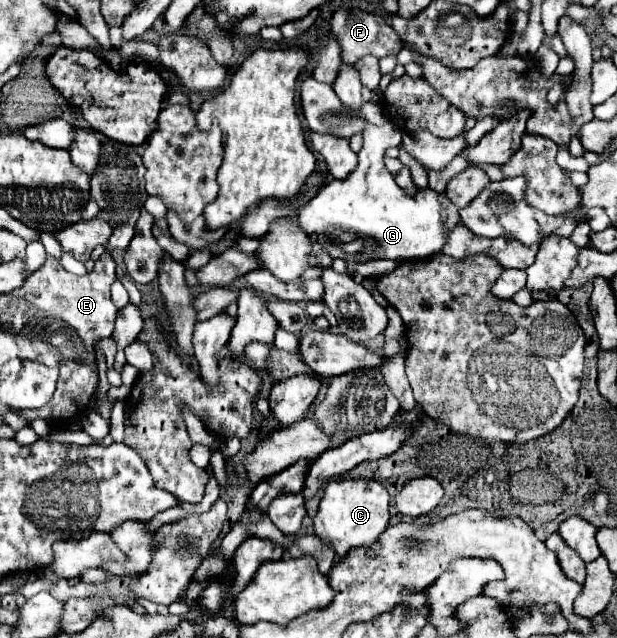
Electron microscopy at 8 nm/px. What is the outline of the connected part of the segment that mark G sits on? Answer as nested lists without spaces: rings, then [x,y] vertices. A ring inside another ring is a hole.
[[[341,62],[339,66],[339,76],[335,80],[335,94],[343,102],[343,106],[357,116],[365,128],[363,128],[363,148],[359,150],[359,166],[343,180],[331,180],[327,182],[315,198],[311,198],[301,210],[299,210],[299,222],[301,228],[307,234],[317,232],[319,242],[323,244],[325,252],[333,258],[343,258],[345,262],[367,262],[367,260],[379,260],[379,258],[389,258],[389,260],[419,260],[427,258],[433,254],[439,254],[445,246],[445,238],[449,230],[453,230],[459,222],[459,208],[449,200],[445,192],[435,192],[433,188],[417,188],[415,194],[407,194],[401,188],[397,188],[393,176],[385,168],[385,151],[401,143],[401,130],[395,128],[391,122],[385,122],[381,126],[375,126],[367,122],[367,118],[361,114],[361,82],[357,72],[353,72],[353,66],[347,66]],[[441,210],[447,212],[447,220],[441,220]]]

